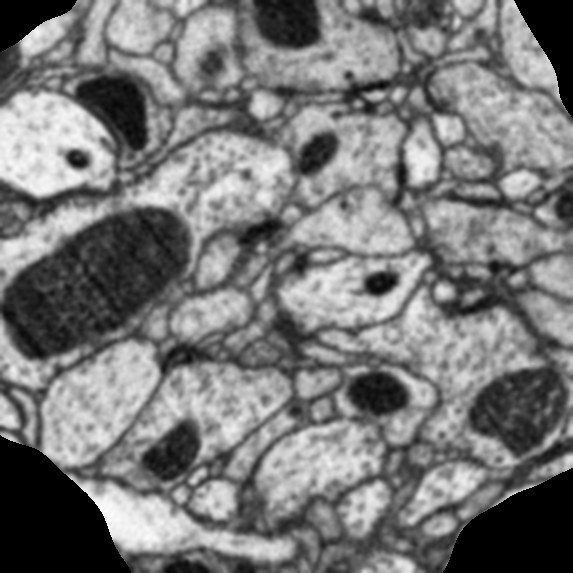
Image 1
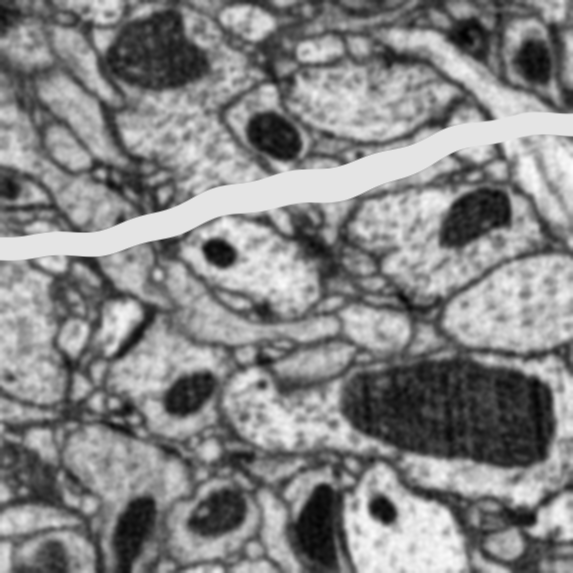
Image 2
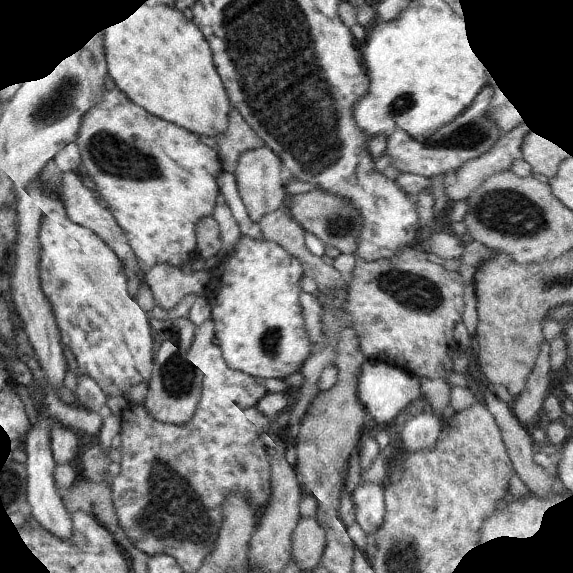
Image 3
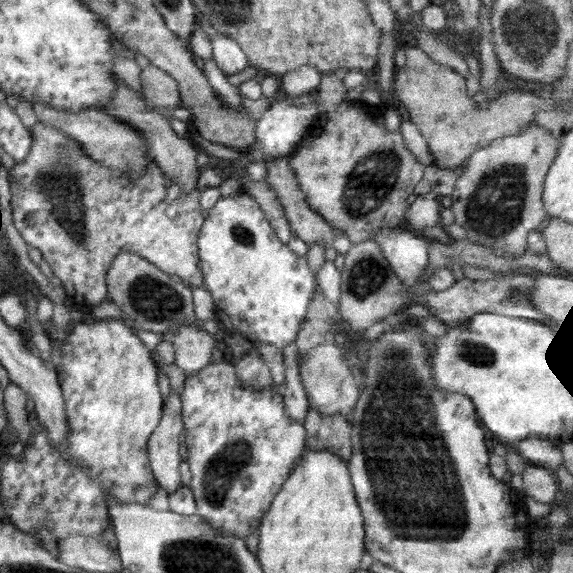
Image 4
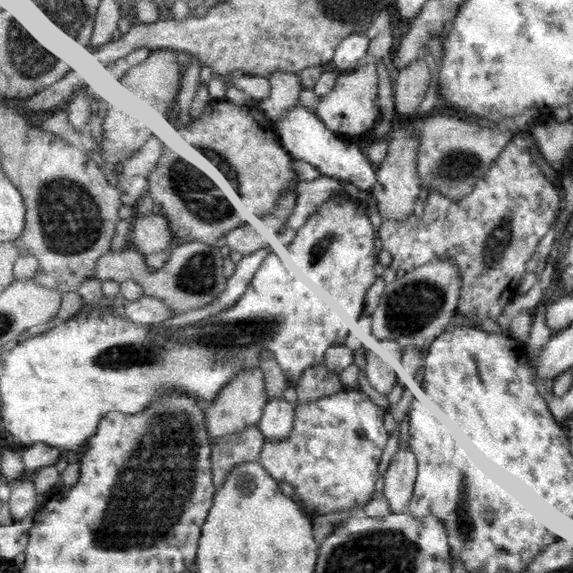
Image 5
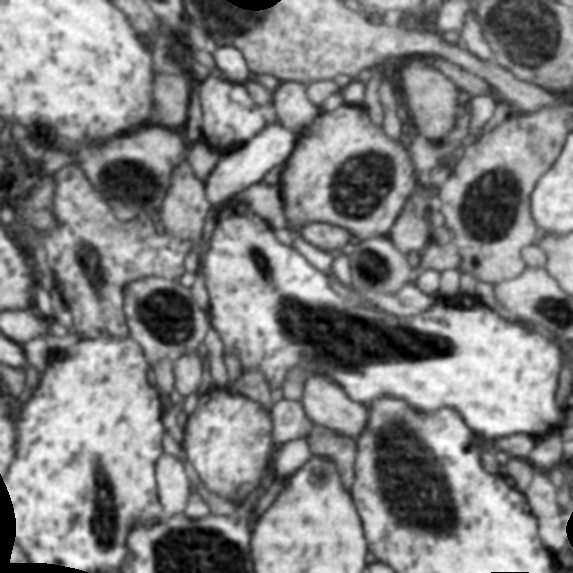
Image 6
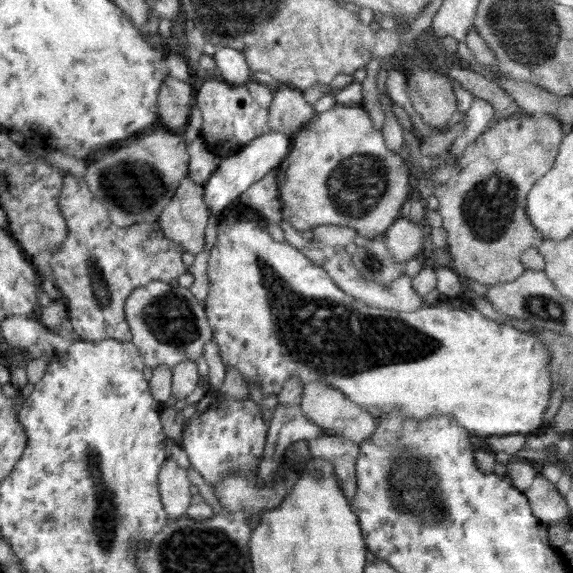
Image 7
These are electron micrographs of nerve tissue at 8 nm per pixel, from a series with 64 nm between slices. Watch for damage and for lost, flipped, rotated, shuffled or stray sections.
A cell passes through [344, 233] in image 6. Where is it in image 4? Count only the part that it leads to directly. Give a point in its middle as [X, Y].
[305, 225]

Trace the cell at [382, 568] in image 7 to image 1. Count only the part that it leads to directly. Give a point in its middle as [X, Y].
[2, 414]

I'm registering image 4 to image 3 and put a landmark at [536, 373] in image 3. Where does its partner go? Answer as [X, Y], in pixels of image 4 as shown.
[442, 53]

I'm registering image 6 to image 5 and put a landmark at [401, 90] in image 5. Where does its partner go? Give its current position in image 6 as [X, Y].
[180, 100]

